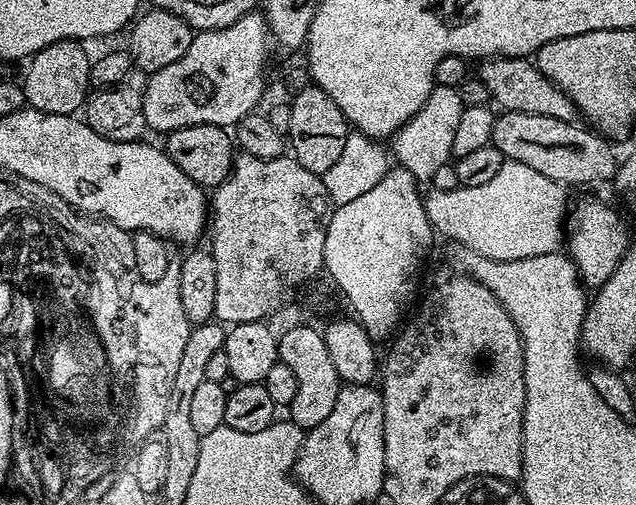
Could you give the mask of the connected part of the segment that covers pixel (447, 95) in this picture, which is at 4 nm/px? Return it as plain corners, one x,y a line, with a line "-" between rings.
454,87
431,88
429,97
418,113
393,136
398,166
404,167
417,181
430,181
437,169
448,166
453,156
453,136
464,109
458,90

